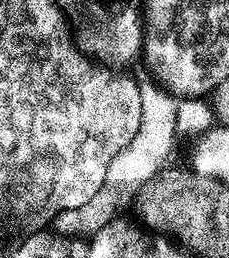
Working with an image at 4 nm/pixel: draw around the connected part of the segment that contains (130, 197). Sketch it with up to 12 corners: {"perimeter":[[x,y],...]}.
{"perimeter":[[141,80],[140,126],[99,192],[61,210],[55,234],[93,236],[165,170],[177,100]]}

